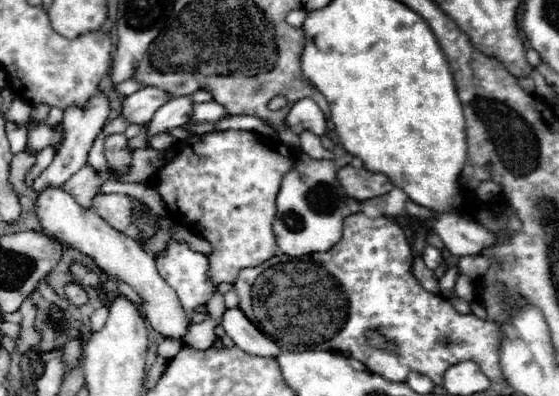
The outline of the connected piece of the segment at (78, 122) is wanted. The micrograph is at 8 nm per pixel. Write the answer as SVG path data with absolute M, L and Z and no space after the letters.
M97 92L95 96L91 96L83 106L69 106L69 108L65 108L63 130L67 130L67 138L63 140L63 146L59 148L59 152L53 158L51 166L33 182L33 190L37 194L43 192L43 190L47 190L47 188L61 188L87 162L87 154L89 154L95 138L103 130L109 112L111 112L109 98L105 94L101 94L101 92Z

